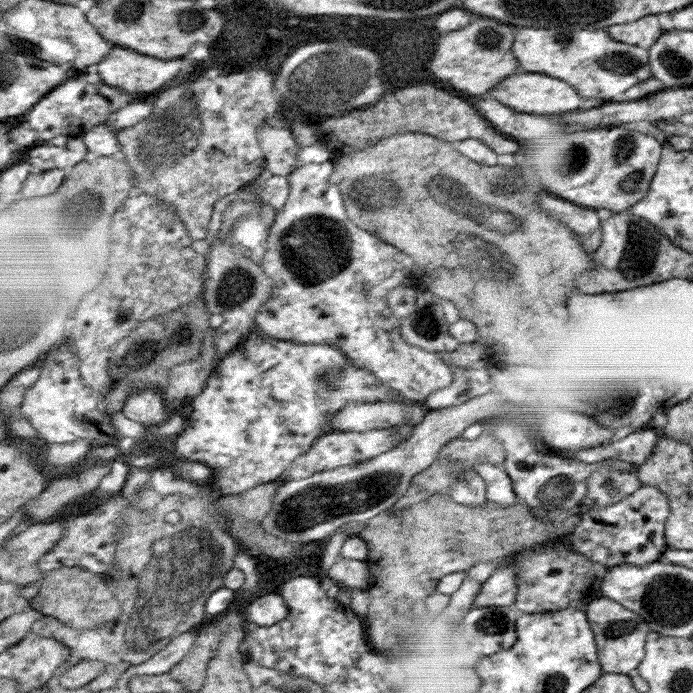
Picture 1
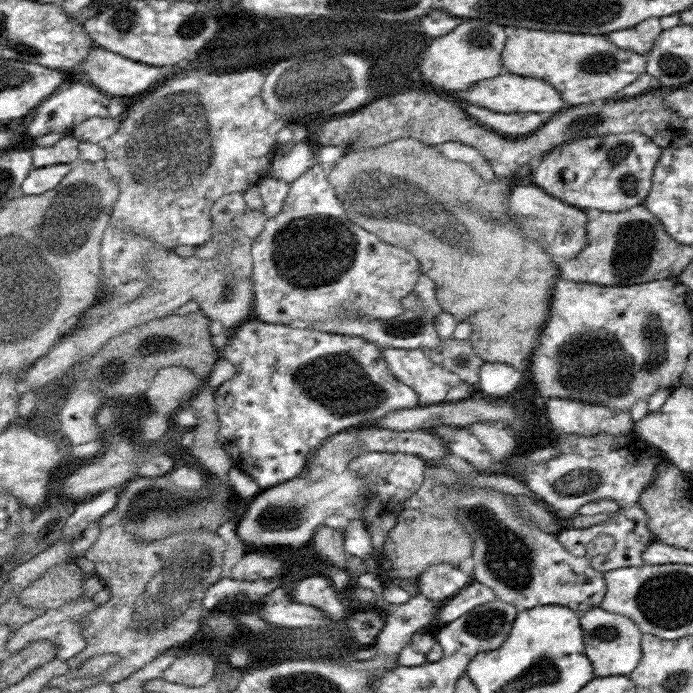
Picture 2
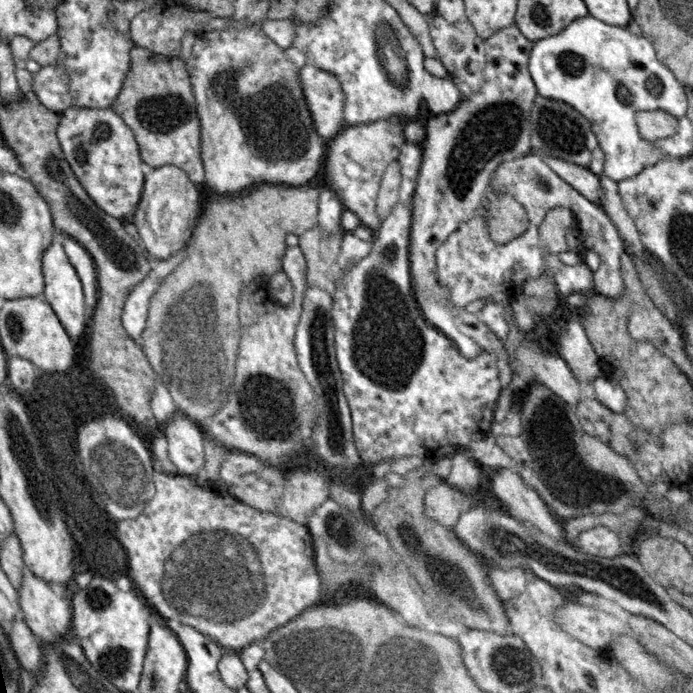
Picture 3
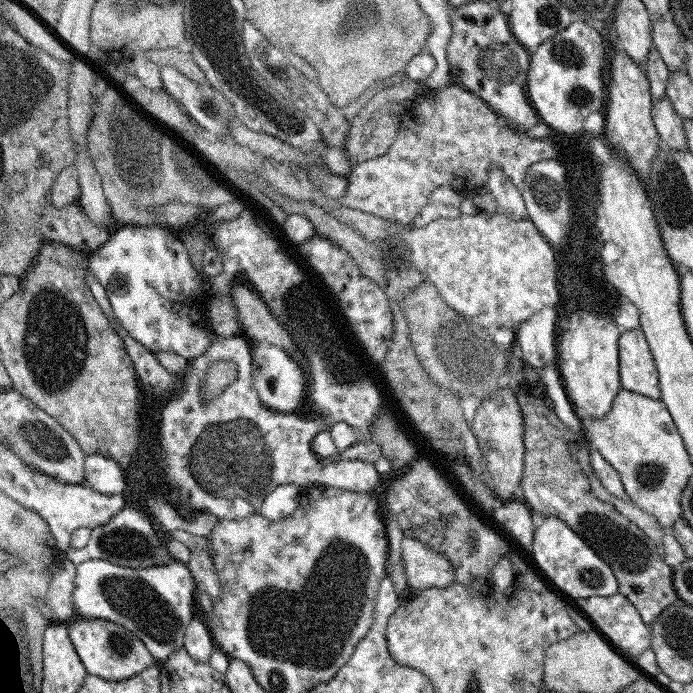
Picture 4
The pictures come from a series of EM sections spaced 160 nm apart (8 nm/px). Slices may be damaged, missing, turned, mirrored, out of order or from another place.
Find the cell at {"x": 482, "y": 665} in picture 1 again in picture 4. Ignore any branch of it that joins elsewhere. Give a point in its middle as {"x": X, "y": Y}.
{"x": 154, "y": 602}

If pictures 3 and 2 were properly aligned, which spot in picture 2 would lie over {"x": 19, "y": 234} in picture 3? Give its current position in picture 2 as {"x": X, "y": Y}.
{"x": 557, "y": 72}

